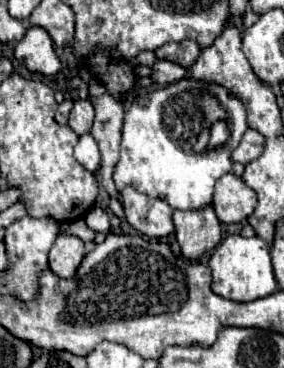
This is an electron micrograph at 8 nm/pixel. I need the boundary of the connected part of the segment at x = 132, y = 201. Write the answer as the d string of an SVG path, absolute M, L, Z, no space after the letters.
M127 186L121 192L121 202L127 222L141 234L149 238L163 238L173 232L173 208L165 200L149 198L135 188Z

